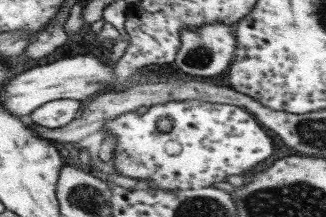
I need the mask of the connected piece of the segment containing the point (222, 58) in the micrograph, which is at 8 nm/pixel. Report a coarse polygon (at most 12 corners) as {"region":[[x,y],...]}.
{"region":[[225,23],[181,31],[175,65],[213,78],[235,57]]}

